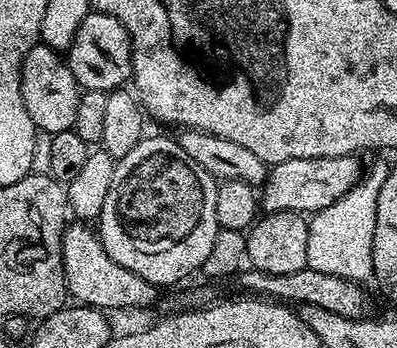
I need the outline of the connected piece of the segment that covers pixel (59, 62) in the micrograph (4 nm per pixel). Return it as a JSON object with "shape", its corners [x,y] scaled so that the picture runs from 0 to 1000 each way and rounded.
{"shape":[[[101,118],[81,141],[71,141],[55,170],[50,256],[60,279],[60,313],[71,313],[71,336],[81,336],[98,379],[131,391],[184,368],[209,264],[191,221],[181,221],[181,204],[171,198],[164,167],[136,138]]]}

